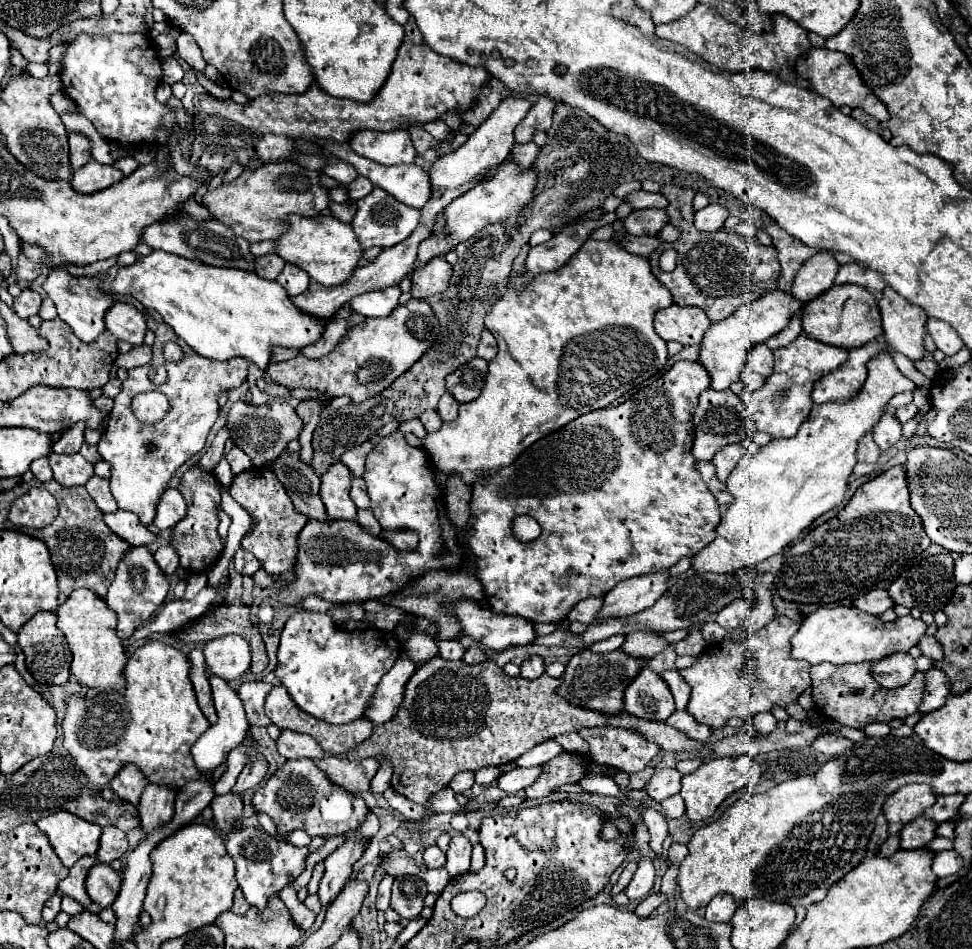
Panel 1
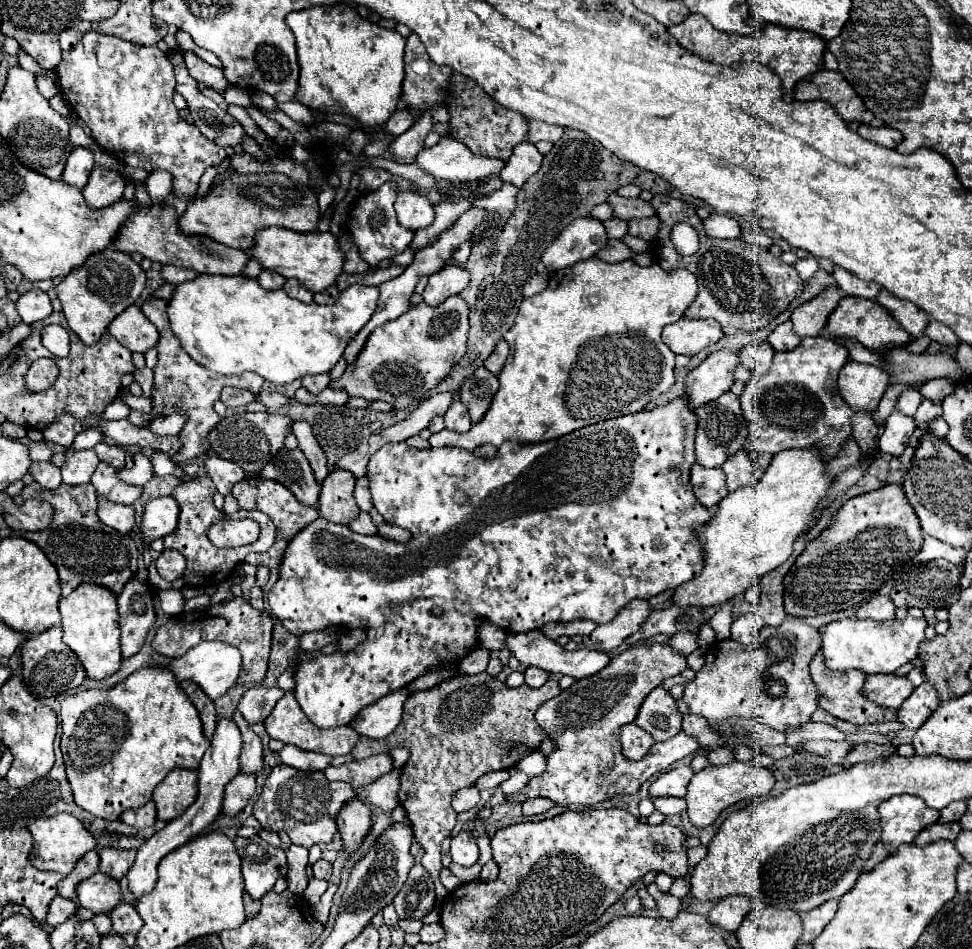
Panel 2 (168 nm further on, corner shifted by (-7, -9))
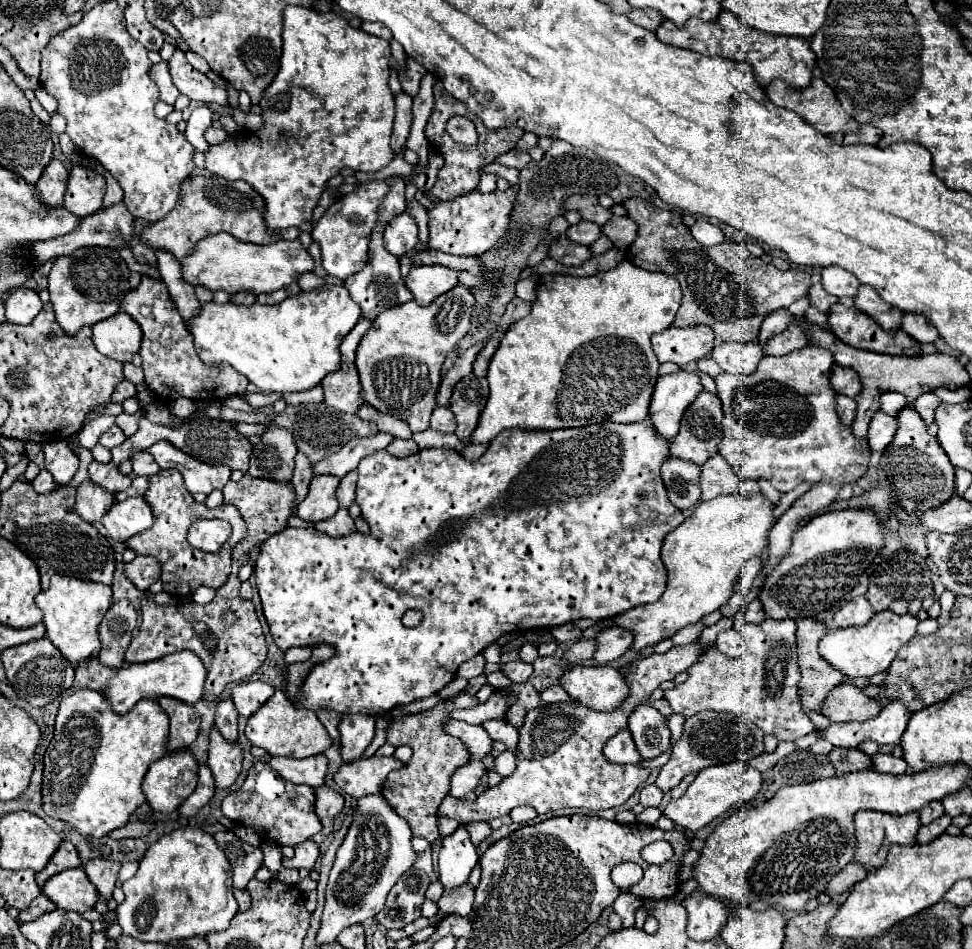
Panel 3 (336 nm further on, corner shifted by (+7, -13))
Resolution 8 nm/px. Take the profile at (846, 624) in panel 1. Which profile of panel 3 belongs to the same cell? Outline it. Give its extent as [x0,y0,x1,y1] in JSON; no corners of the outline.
[818,610,918,678]

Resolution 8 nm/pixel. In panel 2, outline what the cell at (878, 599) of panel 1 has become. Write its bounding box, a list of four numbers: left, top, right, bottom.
[856,596,894,620]

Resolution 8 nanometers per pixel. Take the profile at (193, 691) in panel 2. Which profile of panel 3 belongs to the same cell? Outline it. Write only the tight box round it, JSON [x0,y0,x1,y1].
[158,698,200,750]

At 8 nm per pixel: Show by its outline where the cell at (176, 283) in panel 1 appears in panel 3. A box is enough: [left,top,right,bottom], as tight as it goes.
[186,284,362,392]

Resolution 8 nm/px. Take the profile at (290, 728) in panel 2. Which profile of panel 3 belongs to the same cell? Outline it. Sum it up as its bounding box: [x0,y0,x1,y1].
[246,690,332,758]

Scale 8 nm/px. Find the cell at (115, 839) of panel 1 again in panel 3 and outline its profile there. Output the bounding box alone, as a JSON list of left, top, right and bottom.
[84,860,120,900]

